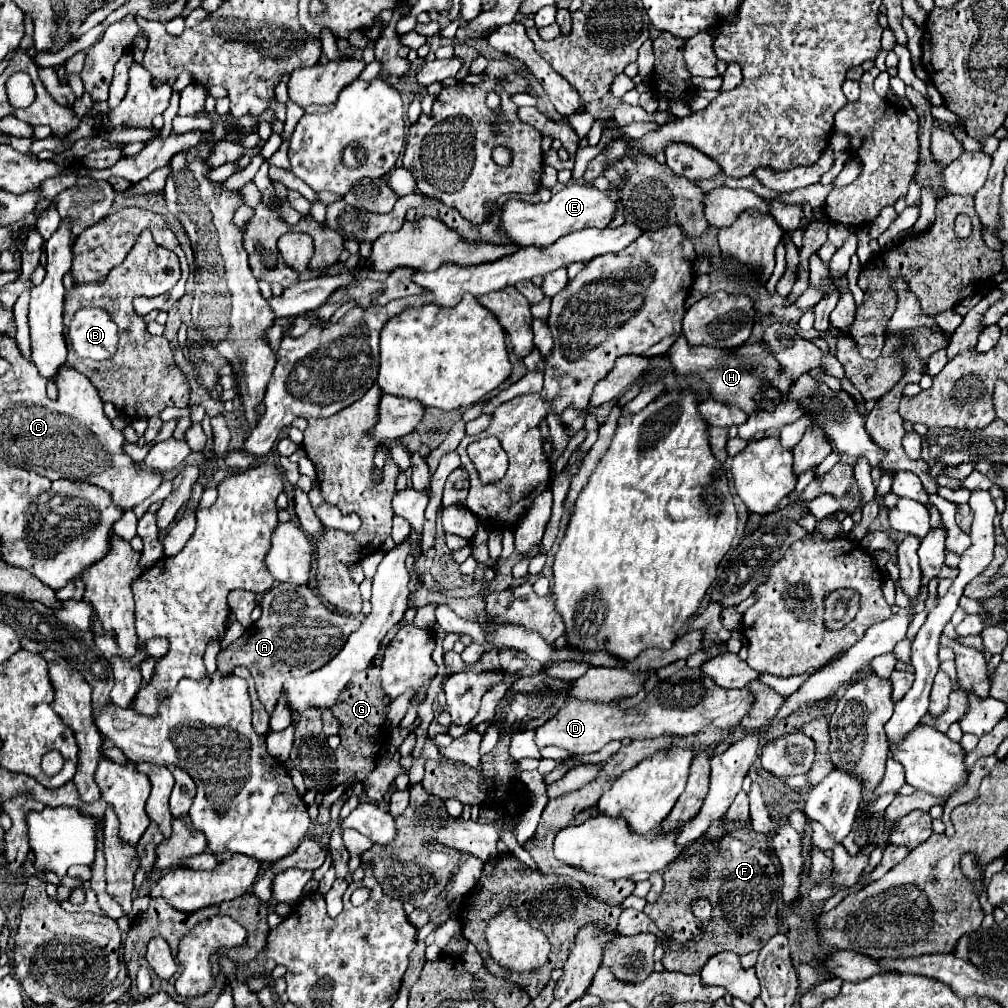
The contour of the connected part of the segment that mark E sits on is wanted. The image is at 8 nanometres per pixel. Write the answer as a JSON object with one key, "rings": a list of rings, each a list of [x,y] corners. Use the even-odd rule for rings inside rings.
{"rings":[[[568,182],[560,192],[552,194],[552,198],[548,202],[528,204],[520,198],[510,198],[502,206],[498,228],[500,228],[500,232],[504,232],[518,246],[528,246],[528,244],[548,246],[548,244],[556,242],[560,236],[572,234],[572,232],[588,228],[588,226],[606,228],[608,222],[614,216],[618,198],[620,198],[620,194],[608,196],[608,194],[596,190],[594,186]],[[520,238],[524,238],[524,240],[520,240]]]}

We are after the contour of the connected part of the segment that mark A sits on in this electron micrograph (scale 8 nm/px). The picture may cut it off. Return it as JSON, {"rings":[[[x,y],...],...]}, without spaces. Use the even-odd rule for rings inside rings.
{"rings":[[[276,584],[262,594],[260,608],[260,620],[250,624],[236,642],[218,654],[218,670],[232,672],[236,666],[246,666],[254,676],[256,688],[260,688],[260,702],[266,712],[272,714],[280,698],[282,684],[288,678],[306,676],[322,668],[322,664],[326,664],[326,660],[346,644],[346,636],[358,628],[360,618],[328,610],[318,594],[308,586],[298,584]]]}

